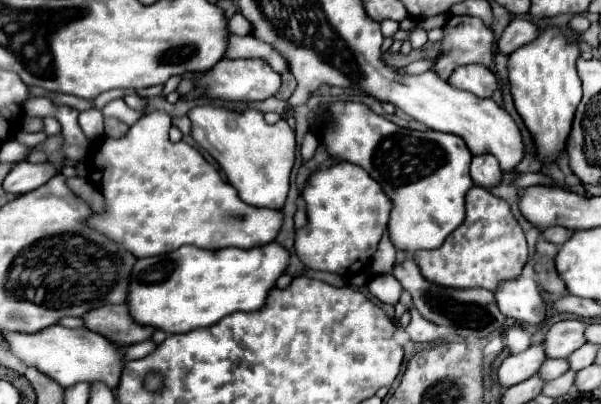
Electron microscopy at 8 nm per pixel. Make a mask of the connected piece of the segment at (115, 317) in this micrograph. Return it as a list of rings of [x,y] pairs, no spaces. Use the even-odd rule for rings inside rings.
[[[103,305],[83,315],[85,327],[119,345],[133,345],[151,339],[155,327],[139,325],[129,315],[129,305]]]

